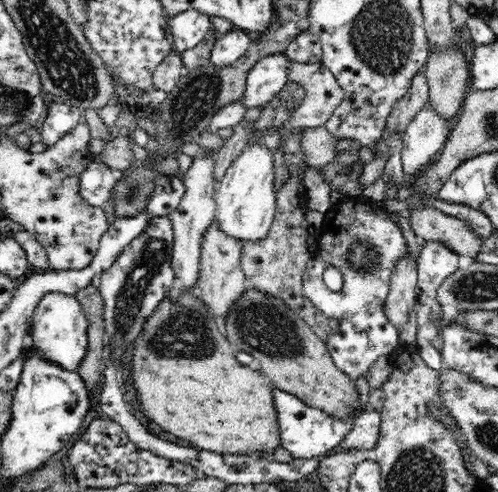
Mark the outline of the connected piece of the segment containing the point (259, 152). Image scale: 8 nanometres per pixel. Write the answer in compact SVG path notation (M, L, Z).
M264 142L249 144L234 159L234 162L226 170L224 178L219 180L215 192L216 214L215 220L220 230L226 235L242 241L255 241L264 238L270 230L276 210L277 194L274 189L274 153L268 149Z

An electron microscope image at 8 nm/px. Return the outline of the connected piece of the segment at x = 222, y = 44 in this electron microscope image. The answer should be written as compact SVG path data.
M238 28L218 37L211 50L210 65L213 67L230 66L244 56L252 39L251 34Z

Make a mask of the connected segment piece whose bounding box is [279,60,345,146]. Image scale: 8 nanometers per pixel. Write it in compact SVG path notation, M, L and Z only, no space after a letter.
M294 60L290 61L290 70L288 72L288 80L301 84L305 91L304 99L300 106L292 112L292 116L285 124L279 128L280 131L280 146L281 142L285 141L287 134L292 129L306 129L316 126L325 126L326 121L330 120L331 114L335 108L343 102L345 93L338 84L336 77L323 65L322 62L302 64Z

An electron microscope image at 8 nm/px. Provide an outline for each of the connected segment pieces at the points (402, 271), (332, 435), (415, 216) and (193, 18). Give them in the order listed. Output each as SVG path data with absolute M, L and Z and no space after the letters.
M406 252L394 266L390 276L389 296L386 298L384 311L388 321L402 330L410 320L410 312L415 310L417 288L417 264L411 254Z
M273 387L272 396L277 410L281 446L286 448L294 459L312 459L318 456L324 458L354 427L354 418L338 419L338 417L327 415L321 408L308 406L297 396L279 388Z
M433 206L404 212L416 235L425 241L438 241L458 253L467 254L473 260L481 247L480 238L465 220L444 214Z
M193 8L186 9L169 21L174 50L179 53L198 46L211 27L211 16L202 14Z

